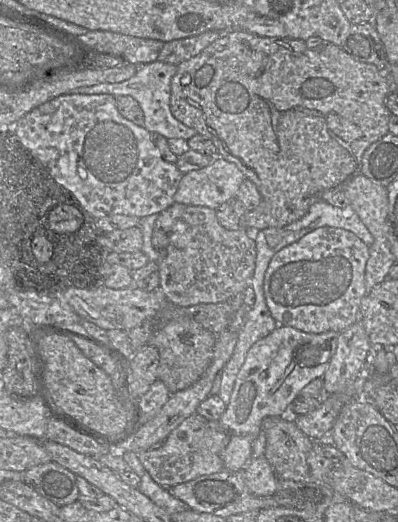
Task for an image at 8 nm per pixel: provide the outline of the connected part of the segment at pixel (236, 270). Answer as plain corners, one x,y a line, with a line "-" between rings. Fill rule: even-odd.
173,203
158,214
152,233
152,245
158,254
160,287
170,303
189,307
197,304
221,303
250,286
256,263
253,233
245,229
228,230
217,220
216,210
205,206

